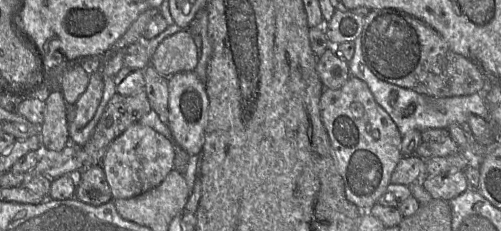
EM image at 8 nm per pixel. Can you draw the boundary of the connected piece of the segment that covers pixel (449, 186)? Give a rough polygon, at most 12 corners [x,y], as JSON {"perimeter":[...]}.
{"perimeter":[[464,171],[425,176],[433,199],[450,201],[469,189]]}

